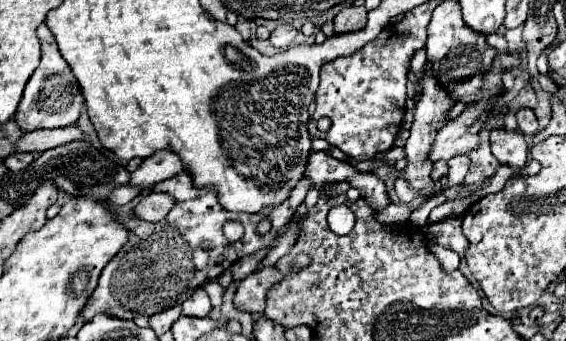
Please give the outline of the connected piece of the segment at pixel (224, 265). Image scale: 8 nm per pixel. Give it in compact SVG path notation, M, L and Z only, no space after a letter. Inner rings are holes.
M186 171L166 181L160 181L154 187L154 191L170 193L176 201L176 207L166 215L166 219L158 223L142 223L140 219L132 215L132 207L138 201L142 201L142 197L148 195L148 191L142 191L132 203L114 209L114 215L116 217L122 215L124 227L130 231L128 243L104 267L98 287L82 311L84 319L90 321L98 313L106 313L118 319L134 319L138 315L154 315L154 313L160 313L164 309L184 303L194 293L194 289L198 289L206 281L220 277L244 255L256 253L264 245L272 243L278 229L284 227L292 219L296 207L304 201L308 193L308 181L302 179L292 191L290 199L286 199L282 205L260 211L256 215L224 211L218 203L216 191L194 187L192 177ZM264 217L272 221L272 227L266 235L260 235L256 227ZM228 219L236 219L244 225L244 235L236 243L228 241L222 233L222 225Z

